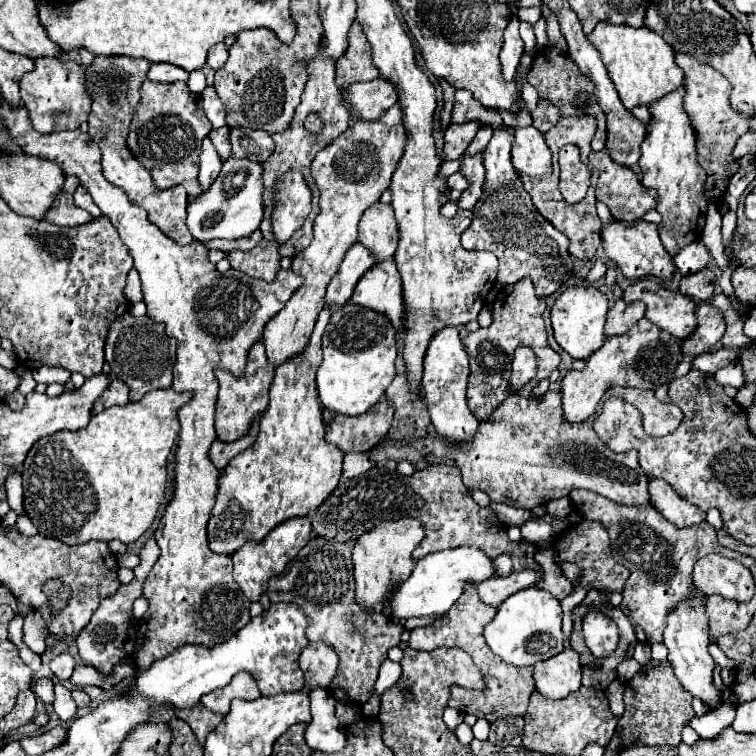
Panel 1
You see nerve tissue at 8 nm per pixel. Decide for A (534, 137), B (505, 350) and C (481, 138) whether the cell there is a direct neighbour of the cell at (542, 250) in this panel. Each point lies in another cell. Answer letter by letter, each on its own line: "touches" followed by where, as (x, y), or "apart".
A: touches (510, 154)
B: touches (532, 284)
C: touches (490, 139)

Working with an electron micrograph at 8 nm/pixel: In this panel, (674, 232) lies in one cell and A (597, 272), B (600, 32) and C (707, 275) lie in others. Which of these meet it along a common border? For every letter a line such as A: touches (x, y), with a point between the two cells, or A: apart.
A: apart
B: touches (665, 94)
C: apart

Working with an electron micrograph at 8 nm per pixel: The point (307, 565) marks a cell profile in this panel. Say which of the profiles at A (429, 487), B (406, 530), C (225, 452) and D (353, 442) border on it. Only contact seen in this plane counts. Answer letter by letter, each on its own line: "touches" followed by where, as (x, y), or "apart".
A: touches (335, 539)
B: touches (354, 585)
C: apart
D: apart

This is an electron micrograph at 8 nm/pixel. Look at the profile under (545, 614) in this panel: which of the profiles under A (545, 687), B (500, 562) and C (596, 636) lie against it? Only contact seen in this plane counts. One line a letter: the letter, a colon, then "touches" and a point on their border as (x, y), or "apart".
A: touches (548, 658)
B: apart
C: apart

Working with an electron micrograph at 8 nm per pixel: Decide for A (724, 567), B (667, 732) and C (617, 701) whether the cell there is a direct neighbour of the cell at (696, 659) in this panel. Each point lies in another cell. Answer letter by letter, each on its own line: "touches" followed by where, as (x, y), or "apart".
A: touches (700, 589)
B: touches (677, 678)
C: apart

